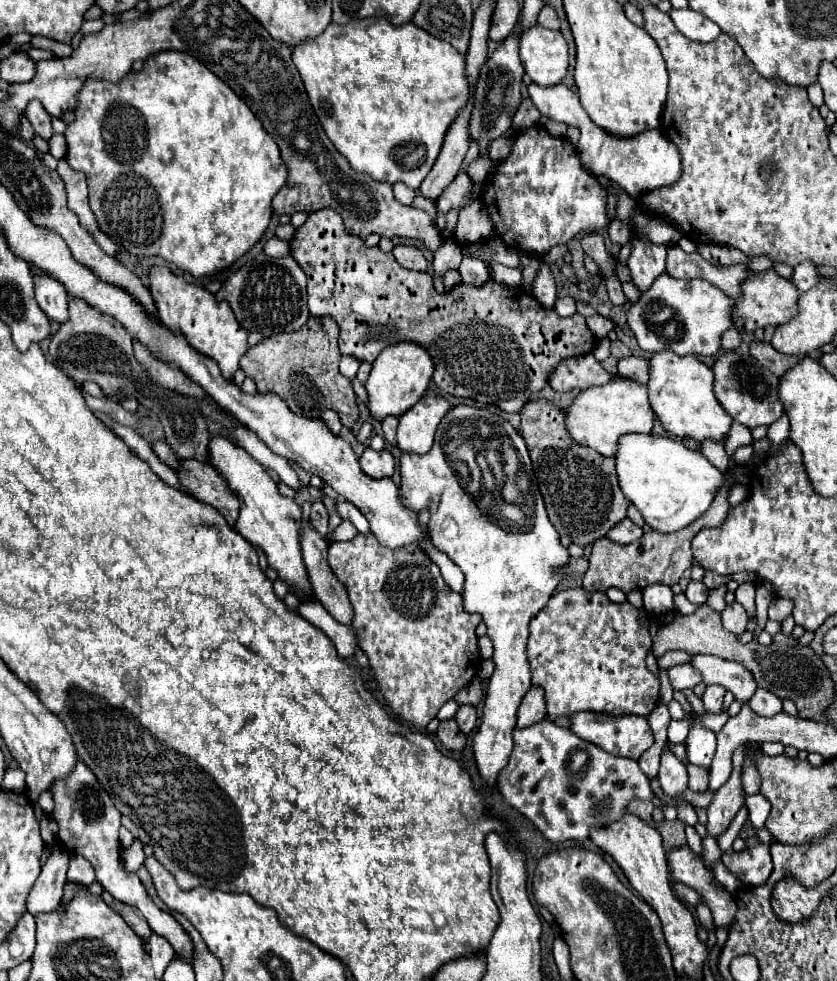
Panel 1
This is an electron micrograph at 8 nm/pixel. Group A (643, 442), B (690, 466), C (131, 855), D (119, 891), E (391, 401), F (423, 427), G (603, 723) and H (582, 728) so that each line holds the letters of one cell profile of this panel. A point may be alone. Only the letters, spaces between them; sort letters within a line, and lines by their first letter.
A B
C
D
E
F
G H

